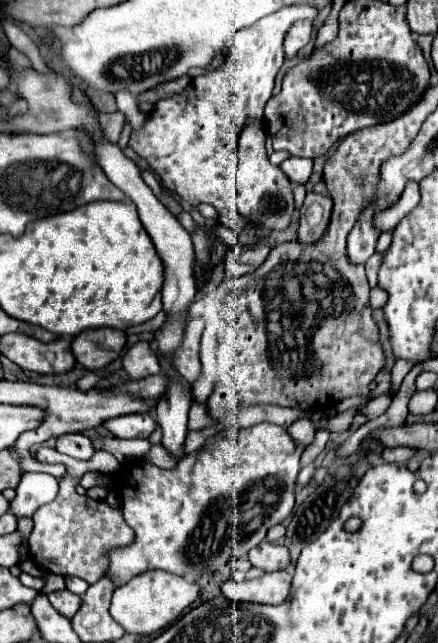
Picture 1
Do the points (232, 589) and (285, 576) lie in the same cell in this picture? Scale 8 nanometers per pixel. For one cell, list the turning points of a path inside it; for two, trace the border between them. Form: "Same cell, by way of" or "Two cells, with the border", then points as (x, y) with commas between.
Same cell, by way of (259, 588)

